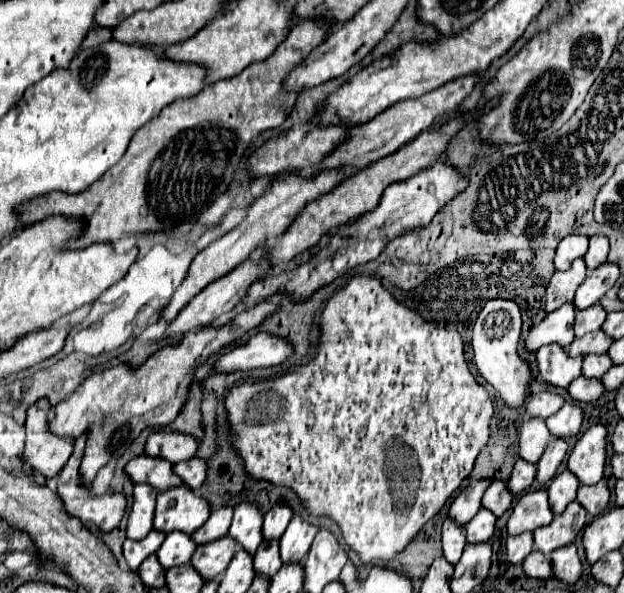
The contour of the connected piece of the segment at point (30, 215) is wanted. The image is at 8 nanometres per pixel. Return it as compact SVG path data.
M301 21L291 27L283 45L265 61L249 65L231 79L209 85L195 97L173 101L155 121L135 133L123 159L87 191L77 195L53 191L19 205L21 225L33 225L51 215L83 219L87 227L75 241L67 243L67 249L85 249L93 243L195 223L229 189L233 171L239 167L249 143L265 129L285 123L297 93L285 93L281 81L325 39L327 31L329 27L323 21Z

